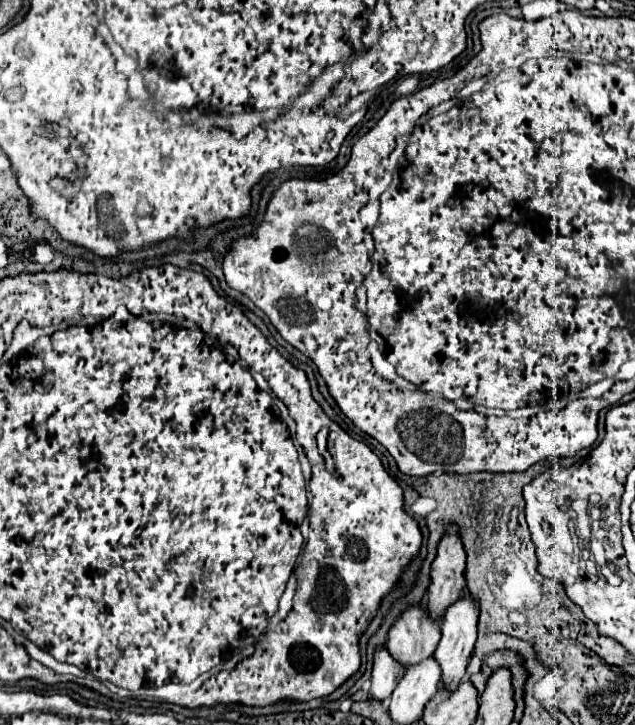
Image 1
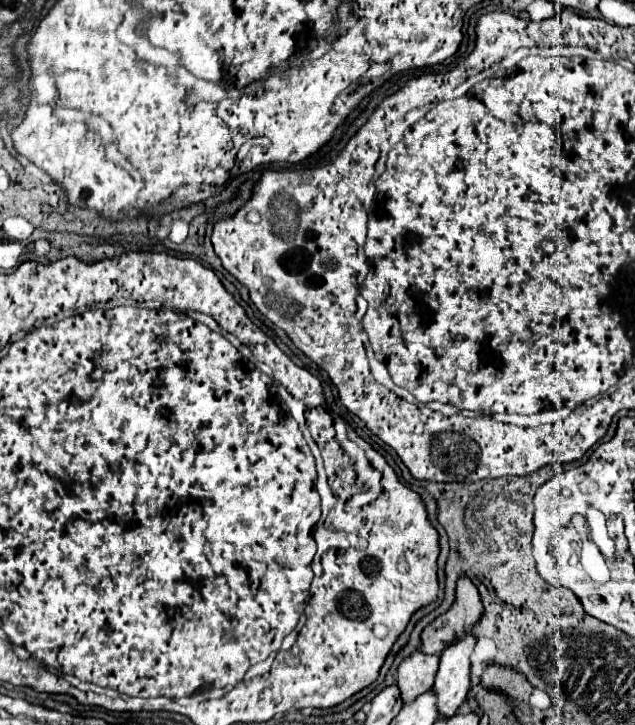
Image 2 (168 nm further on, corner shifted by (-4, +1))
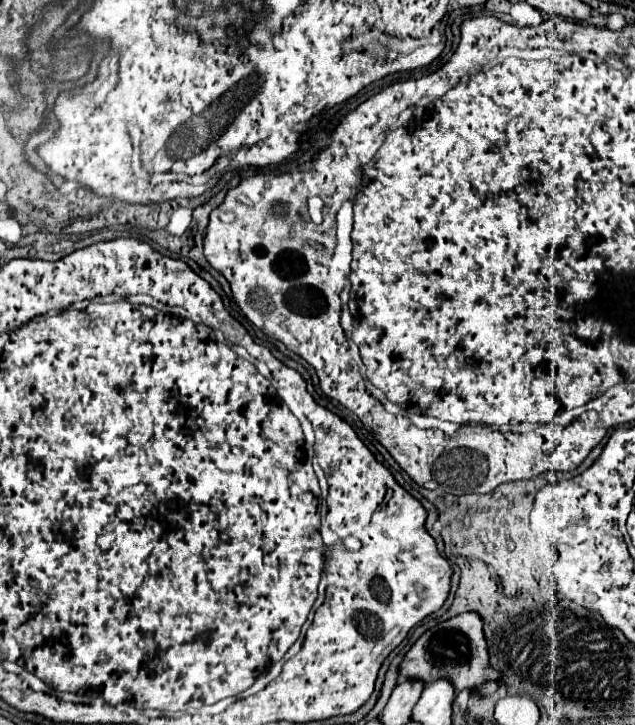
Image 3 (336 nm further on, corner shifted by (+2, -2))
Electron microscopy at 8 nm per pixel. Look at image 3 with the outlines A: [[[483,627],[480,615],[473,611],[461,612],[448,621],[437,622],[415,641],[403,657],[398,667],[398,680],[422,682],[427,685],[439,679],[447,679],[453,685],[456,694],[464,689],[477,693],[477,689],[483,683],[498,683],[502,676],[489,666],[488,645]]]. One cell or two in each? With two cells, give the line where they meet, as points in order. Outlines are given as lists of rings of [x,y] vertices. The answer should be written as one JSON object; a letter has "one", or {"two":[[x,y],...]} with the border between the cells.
{"A":"one"}

